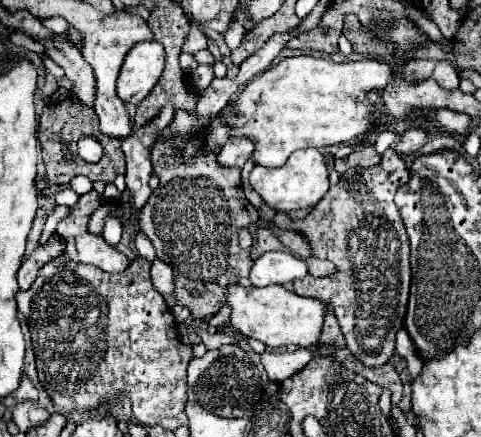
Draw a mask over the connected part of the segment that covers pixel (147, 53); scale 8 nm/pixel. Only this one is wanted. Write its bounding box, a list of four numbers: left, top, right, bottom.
[118,41,164,105]

